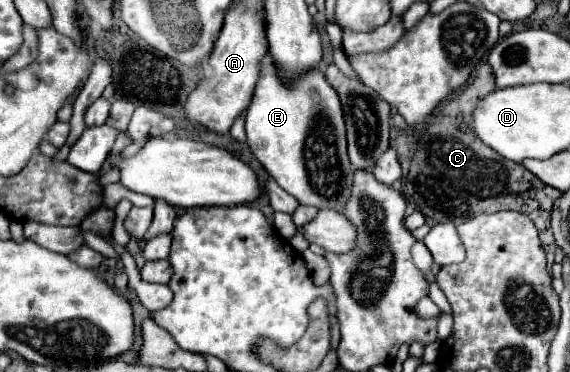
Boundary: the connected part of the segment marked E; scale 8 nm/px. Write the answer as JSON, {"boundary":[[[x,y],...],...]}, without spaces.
{"boundary":[[[268,54],[262,62],[260,82],[256,84],[248,108],[246,136],[252,154],[278,186],[292,194],[300,204],[318,210],[330,208],[336,212],[348,204],[352,196],[354,168],[348,160],[342,108],[336,92],[328,86],[320,70],[300,76],[290,88],[286,88]]]}

